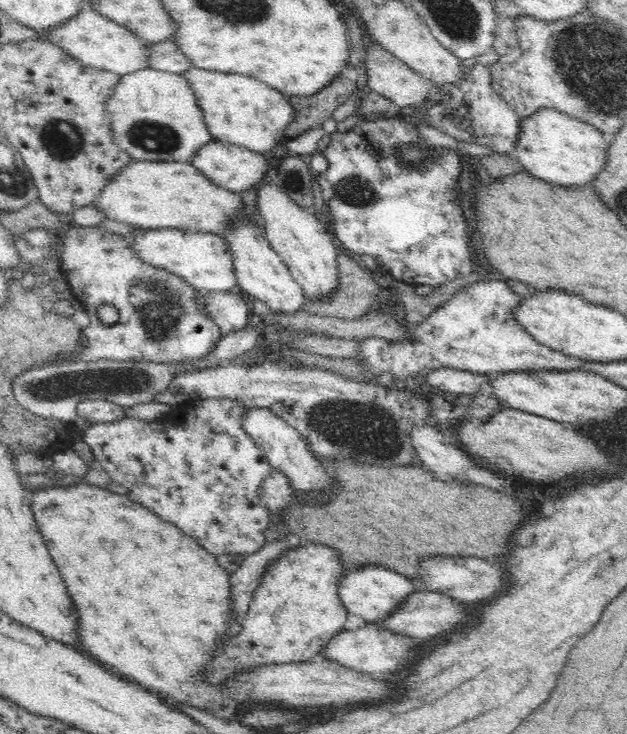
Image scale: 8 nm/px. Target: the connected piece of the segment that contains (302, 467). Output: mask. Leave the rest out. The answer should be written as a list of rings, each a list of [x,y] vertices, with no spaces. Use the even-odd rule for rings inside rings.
[[[249,408],[246,410],[246,416],[242,418],[242,429],[254,440],[273,468],[278,469],[290,479],[292,488],[304,492],[320,492],[322,488],[326,488],[332,482],[332,478],[326,474],[324,466],[316,459],[309,443],[302,439],[298,430],[268,408]]]

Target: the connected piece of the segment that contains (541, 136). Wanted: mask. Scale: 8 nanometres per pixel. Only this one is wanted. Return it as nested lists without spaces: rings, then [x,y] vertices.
[[[541,108],[530,116],[521,117],[519,135],[515,142],[514,155],[526,171],[542,180],[554,185],[570,187],[572,185],[592,184],[602,170],[607,159],[608,141],[596,128],[577,118],[568,116],[556,109]]]

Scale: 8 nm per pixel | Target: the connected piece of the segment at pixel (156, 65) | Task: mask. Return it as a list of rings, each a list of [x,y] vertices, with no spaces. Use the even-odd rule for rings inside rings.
[[[173,41],[150,43],[149,68],[180,74],[194,67]]]

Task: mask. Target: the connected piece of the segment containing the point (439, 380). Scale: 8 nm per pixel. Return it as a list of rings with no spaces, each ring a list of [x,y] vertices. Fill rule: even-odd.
[[[438,368],[425,376],[426,382],[434,390],[443,392],[447,390],[458,395],[476,395],[478,392],[484,392],[488,390],[491,379],[490,374],[480,374],[454,368]]]

